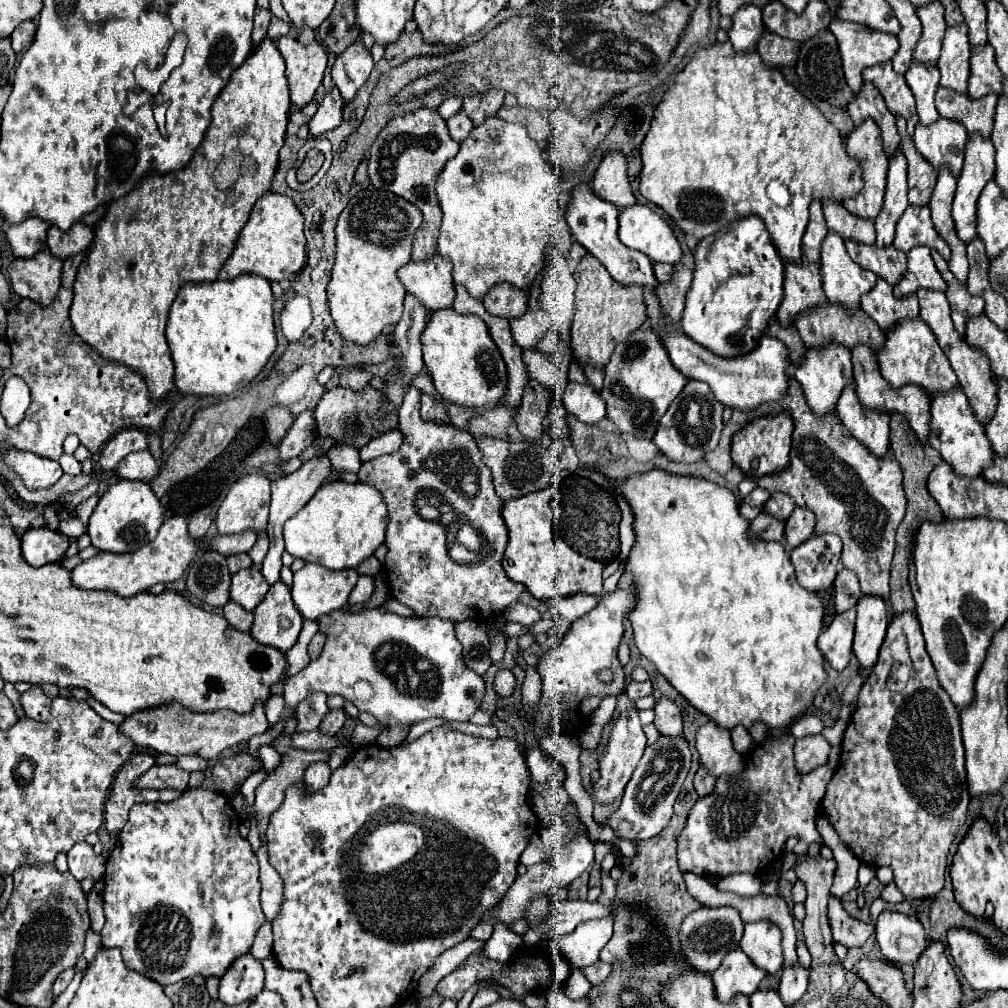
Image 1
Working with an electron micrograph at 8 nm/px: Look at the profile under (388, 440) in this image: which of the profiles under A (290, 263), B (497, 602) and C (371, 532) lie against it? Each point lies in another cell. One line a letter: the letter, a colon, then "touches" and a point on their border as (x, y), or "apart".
A: apart
B: touches (391, 452)
C: apart

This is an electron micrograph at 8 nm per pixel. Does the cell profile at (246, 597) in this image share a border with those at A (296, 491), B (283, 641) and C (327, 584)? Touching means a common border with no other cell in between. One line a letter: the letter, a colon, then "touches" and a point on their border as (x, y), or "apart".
A: touches (264, 578)
B: touches (262, 599)
C: apart

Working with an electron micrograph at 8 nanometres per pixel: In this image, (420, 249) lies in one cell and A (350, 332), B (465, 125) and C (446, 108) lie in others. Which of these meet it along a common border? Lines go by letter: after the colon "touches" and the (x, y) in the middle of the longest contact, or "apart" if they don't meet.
A: touches (412, 204)
B: touches (450, 135)
C: touches (441, 116)

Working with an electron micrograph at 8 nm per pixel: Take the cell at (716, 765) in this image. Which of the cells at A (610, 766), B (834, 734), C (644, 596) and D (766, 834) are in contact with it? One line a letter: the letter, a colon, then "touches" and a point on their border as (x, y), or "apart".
A: apart
B: apart
C: touches (718, 727)
D: touches (734, 775)

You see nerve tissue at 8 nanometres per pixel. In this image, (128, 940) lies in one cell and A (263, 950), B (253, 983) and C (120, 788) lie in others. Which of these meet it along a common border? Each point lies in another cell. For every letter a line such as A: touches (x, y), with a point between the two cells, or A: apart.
A: touches (255, 934)
B: touches (232, 962)
C: touches (148, 802)

